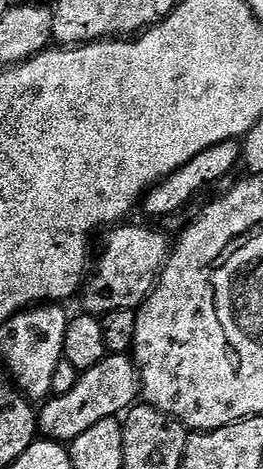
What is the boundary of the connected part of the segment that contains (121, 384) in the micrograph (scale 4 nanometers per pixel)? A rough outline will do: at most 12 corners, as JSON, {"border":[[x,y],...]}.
{"border":[[107,353],[40,410],[47,439],[70,444],[140,398],[129,353]]}

